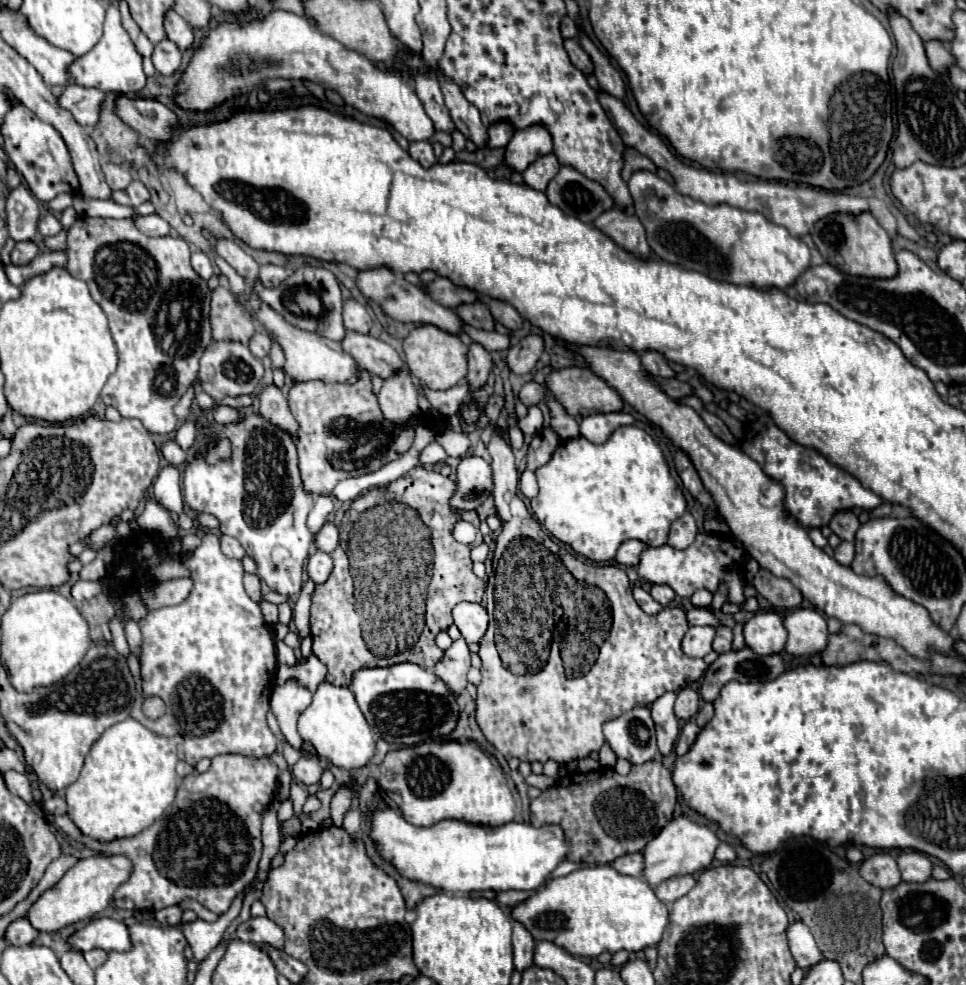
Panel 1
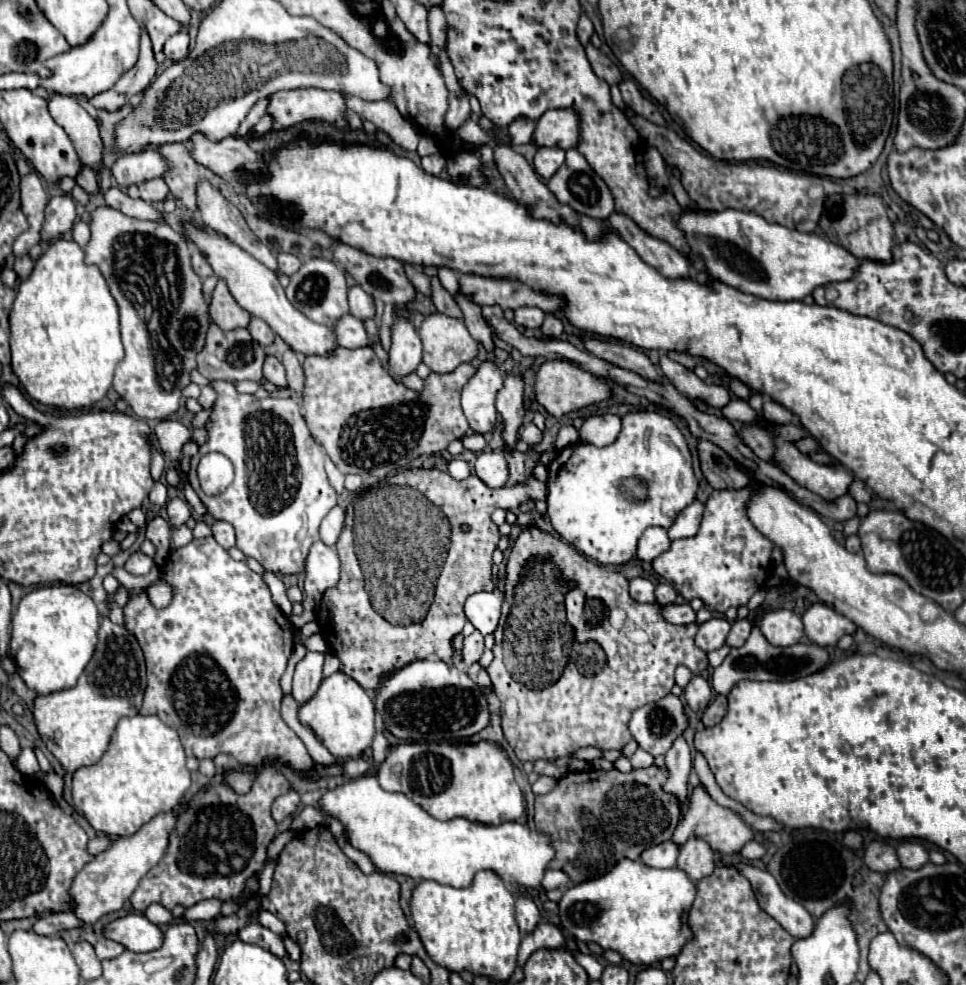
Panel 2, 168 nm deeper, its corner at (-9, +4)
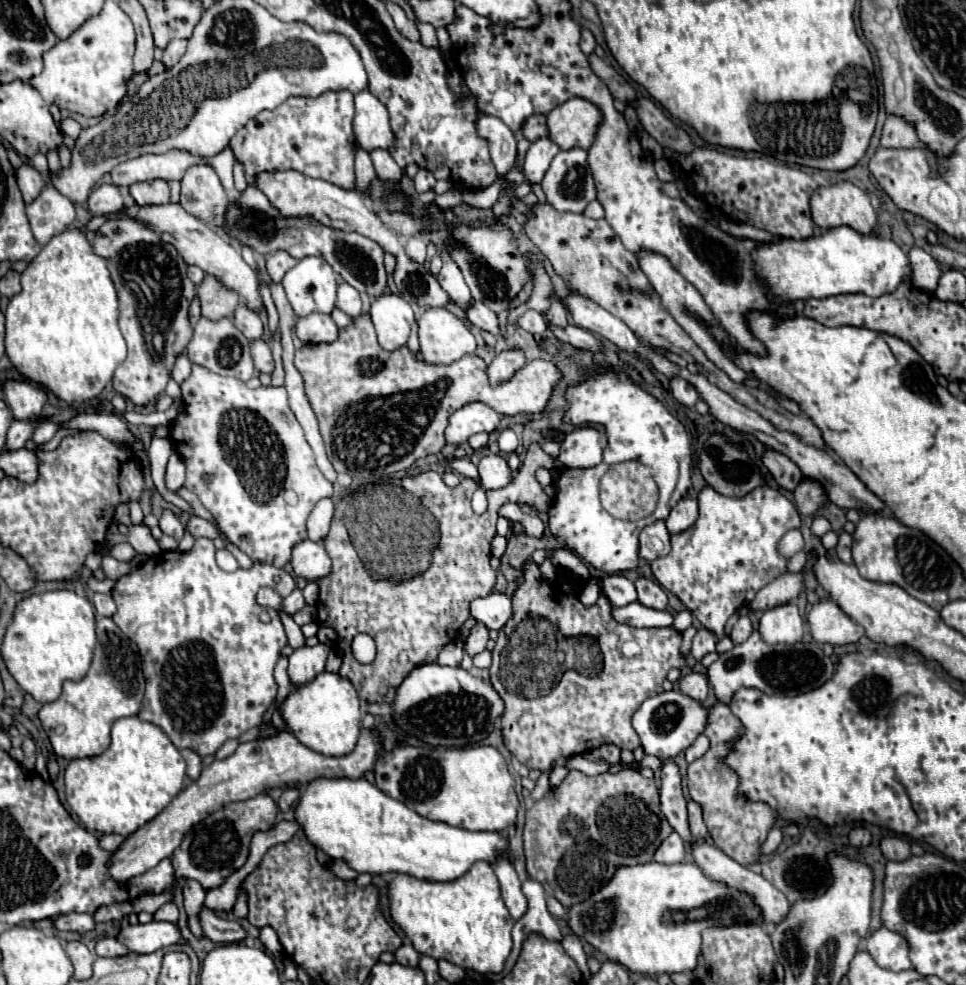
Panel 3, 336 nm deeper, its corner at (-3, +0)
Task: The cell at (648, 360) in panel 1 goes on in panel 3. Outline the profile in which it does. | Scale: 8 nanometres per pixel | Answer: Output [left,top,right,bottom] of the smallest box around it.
[669,376,701,408]

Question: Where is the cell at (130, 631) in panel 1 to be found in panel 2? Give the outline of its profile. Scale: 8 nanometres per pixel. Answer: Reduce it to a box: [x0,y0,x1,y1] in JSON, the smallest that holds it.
[111,566,157,594]

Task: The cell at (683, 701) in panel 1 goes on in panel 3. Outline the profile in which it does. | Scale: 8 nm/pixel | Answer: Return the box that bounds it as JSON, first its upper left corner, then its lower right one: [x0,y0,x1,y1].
[679,672,709,702]

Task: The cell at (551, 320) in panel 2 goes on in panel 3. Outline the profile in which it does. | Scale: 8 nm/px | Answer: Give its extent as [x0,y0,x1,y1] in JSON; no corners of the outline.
[545,300,569,328]

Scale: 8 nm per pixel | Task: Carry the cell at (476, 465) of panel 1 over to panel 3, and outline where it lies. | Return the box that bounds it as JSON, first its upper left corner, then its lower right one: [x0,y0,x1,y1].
[479,454,511,490]

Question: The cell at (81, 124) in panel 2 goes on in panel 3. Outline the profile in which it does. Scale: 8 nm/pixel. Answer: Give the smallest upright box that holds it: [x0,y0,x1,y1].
[59,118,81,138]

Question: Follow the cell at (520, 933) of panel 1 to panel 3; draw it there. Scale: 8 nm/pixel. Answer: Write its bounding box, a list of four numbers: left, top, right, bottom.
[495,860,527,920]

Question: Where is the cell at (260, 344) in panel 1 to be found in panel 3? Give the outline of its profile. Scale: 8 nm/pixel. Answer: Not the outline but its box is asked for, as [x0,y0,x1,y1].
[233,302,263,342]

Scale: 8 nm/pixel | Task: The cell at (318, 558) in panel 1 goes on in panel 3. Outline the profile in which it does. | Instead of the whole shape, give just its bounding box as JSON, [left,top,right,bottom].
[291,540,331,582]

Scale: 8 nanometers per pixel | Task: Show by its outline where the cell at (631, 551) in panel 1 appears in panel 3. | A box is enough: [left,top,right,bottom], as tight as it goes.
[639,520,671,562]

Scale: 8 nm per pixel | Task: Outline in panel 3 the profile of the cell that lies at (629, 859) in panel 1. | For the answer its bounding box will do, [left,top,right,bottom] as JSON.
[653,832,687,864]

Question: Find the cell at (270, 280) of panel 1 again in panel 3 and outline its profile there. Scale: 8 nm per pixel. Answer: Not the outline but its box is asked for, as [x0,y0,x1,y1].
[267,250,297,282]

